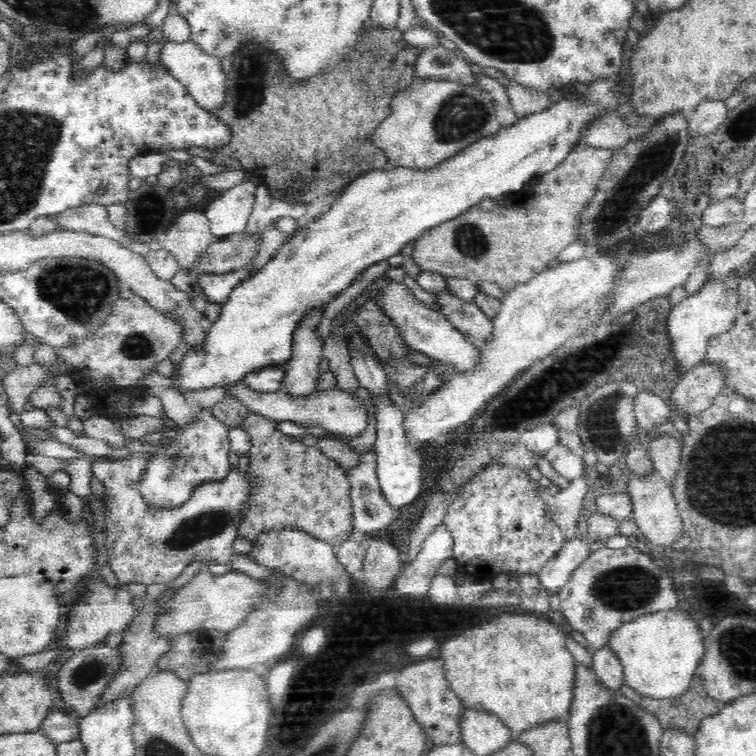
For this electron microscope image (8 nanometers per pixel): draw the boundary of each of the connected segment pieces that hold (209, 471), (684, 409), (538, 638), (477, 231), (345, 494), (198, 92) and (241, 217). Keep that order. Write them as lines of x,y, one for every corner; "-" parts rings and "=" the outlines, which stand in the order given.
202,409
192,422
177,429
179,433
175,437
167,440
161,437
160,442
146,453
150,454
150,458
138,489
148,507
154,507
154,511
162,507
176,508
188,502
196,486
204,482
220,482
233,468
228,461
231,451
228,432
231,428
214,417
212,409
=
702,362
688,371
676,384
671,401
667,402
671,412
679,410
685,419
688,414
698,414
712,406
716,397
728,390
726,375
717,364
=
502,613
440,644
444,675
467,708
495,714
514,735
552,720
567,720
576,661
566,647
566,632
537,614
=
593,146
574,149
554,170
538,178
536,188
503,198
490,212
474,205
464,214
425,231
413,246
414,262
420,270
437,272
445,279
488,280
510,292
519,283
540,274
550,260
578,238
578,216
596,196
596,186
612,156
613,149
=
250,413
240,424
248,432
252,447
245,463
244,471
251,476
257,476
255,486
251,490
243,519
240,522
238,535
248,538
252,544
256,538
266,530
302,530
314,538
327,542
335,547
348,541
352,536
352,499
350,494
350,481
346,469
338,462
327,458
318,448
305,446
299,438
280,432
278,423
256,413
=
164,39
160,50
159,60
178,82
181,82
190,96
206,111
216,110
223,105
227,93
227,75
222,69
220,59
211,54
206,54
191,40
176,44
=
251,181
243,182
218,194
206,204
204,213
214,236
225,238
246,230
257,187

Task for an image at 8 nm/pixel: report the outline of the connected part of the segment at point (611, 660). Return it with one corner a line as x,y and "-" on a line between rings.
607,645
592,653
592,668
595,670
601,684
608,690
620,691
620,686
625,684
624,674
622,674
623,666
614,651

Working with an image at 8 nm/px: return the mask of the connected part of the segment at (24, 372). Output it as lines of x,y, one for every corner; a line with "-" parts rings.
36,362
26,368
16,366
12,372
9,372
2,380
2,385
6,388
5,393
8,402
13,406
13,412
20,414
23,411
23,405
29,396
47,384
50,374
46,365

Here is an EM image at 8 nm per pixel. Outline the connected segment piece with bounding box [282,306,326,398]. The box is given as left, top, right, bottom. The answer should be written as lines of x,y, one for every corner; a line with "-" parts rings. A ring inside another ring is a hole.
316,306
297,327
293,339
293,352
285,365
286,379
282,389
292,398
308,398
317,391
318,364
323,357
323,343
316,335
316,326
324,315
325,306

